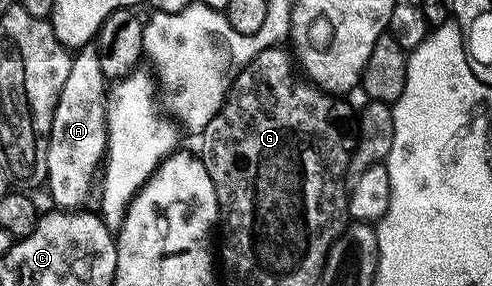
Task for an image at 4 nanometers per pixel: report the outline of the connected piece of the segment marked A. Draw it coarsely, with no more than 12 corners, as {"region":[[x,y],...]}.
{"region":[[72,55],[47,144],[57,208],[81,208],[109,144],[107,79]]}

